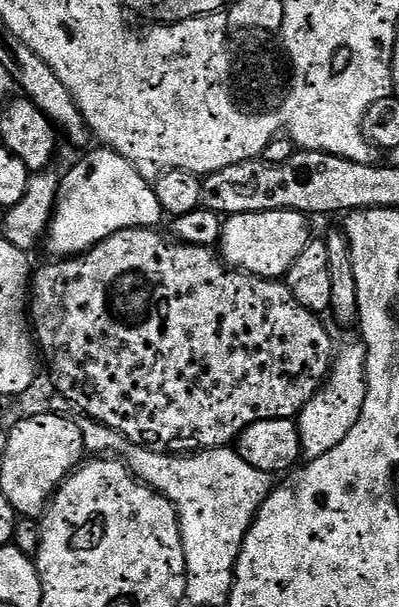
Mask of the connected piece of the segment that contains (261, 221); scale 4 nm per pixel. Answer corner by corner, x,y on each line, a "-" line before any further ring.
291,210
235,214
221,225
219,255
230,268
261,276
264,280
281,280
288,277
295,258
309,245
308,222
306,213

